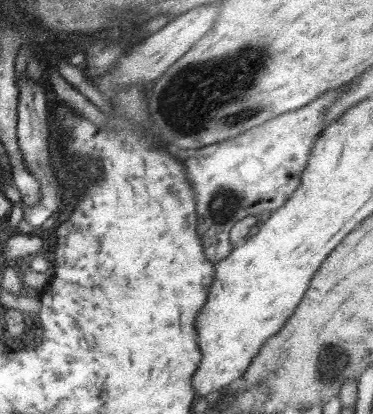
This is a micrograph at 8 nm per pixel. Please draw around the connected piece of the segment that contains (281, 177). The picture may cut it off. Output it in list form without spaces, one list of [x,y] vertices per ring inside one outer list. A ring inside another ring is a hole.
[[[346,83],[326,90],[298,110],[278,114],[232,138],[195,149],[190,158],[181,160],[186,170],[186,182],[190,182],[194,190],[196,234],[202,242],[206,261],[217,263],[231,252],[233,247],[228,238],[233,224],[248,215],[272,213],[298,188],[311,146],[325,126],[326,107],[348,86]]]

